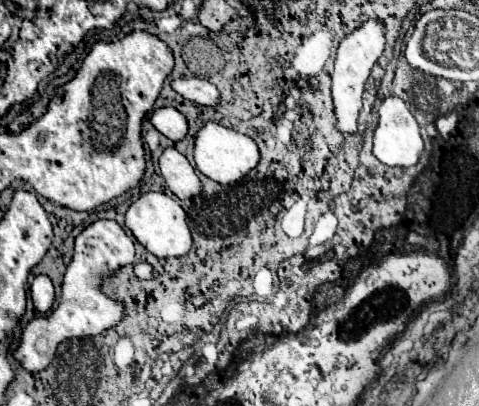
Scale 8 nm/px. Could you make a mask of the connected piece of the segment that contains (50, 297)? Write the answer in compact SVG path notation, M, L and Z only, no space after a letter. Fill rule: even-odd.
M36 276L30 286L30 296L34 302L34 308L40 314L46 314L52 308L54 302L54 286L48 276Z

